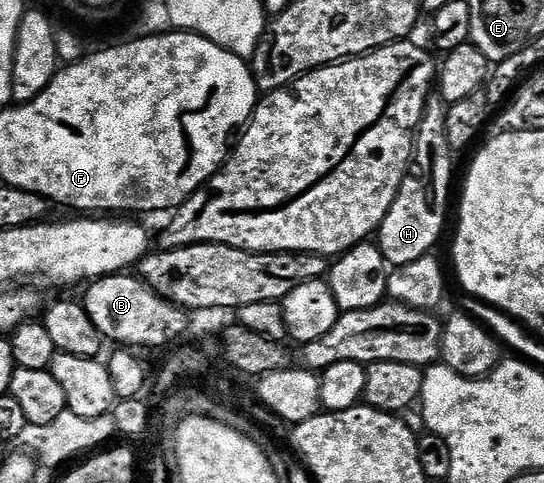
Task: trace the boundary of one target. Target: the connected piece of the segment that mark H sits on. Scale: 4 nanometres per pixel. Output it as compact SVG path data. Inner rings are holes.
M439 95L429 96L414 134L408 174L378 230L378 244L389 266L414 263L414 259L429 256L444 233L444 220L448 217L448 164L454 160L450 139L446 139L447 114L444 100Z

